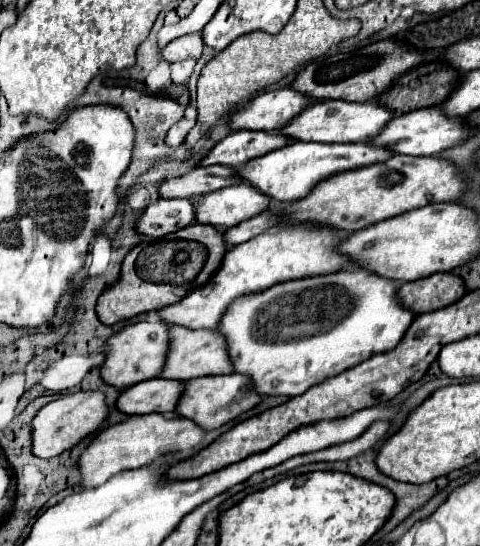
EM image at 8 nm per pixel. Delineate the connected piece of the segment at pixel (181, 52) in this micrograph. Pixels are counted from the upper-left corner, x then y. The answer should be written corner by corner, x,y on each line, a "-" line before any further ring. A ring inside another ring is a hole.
190,34
190,36
186,36
186,38
172,40
172,42
162,50
162,58
164,58
166,62
182,62
182,60
188,60
188,58
198,60
198,58
202,56
202,48
204,48
202,36
200,36
200,34

